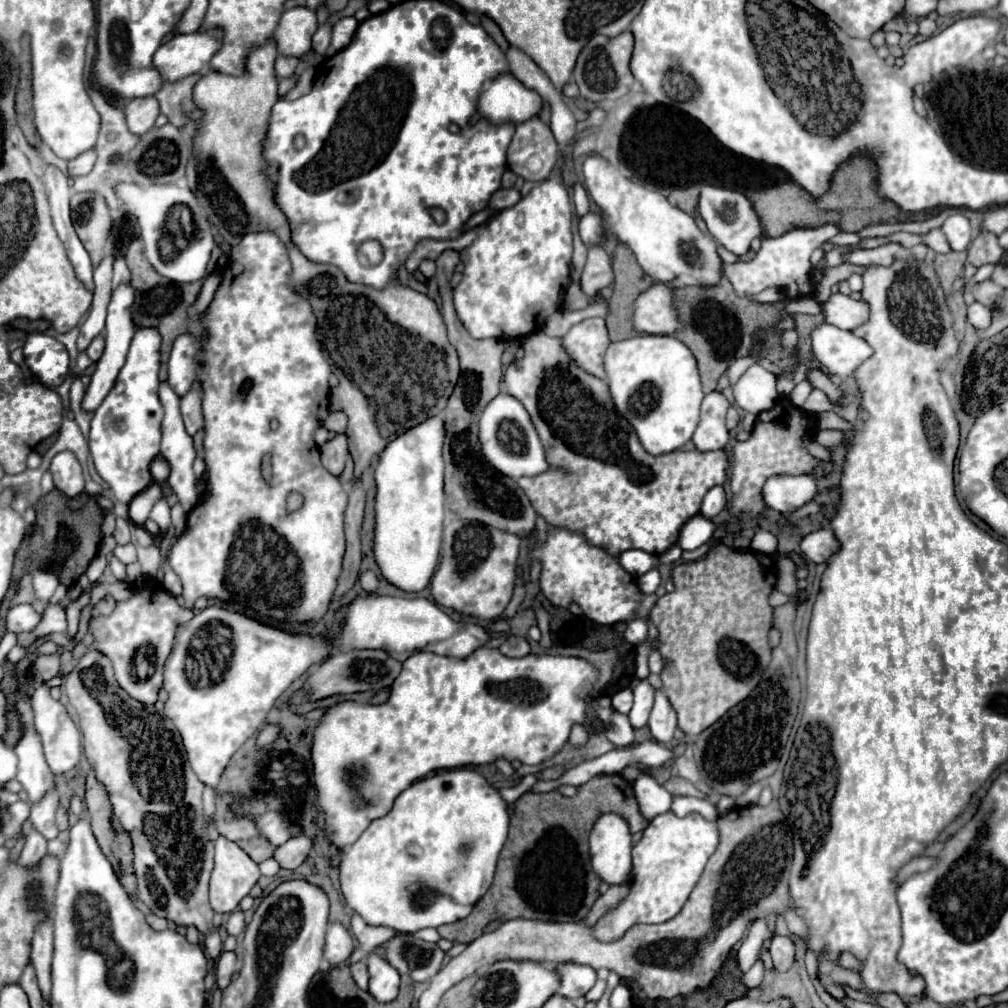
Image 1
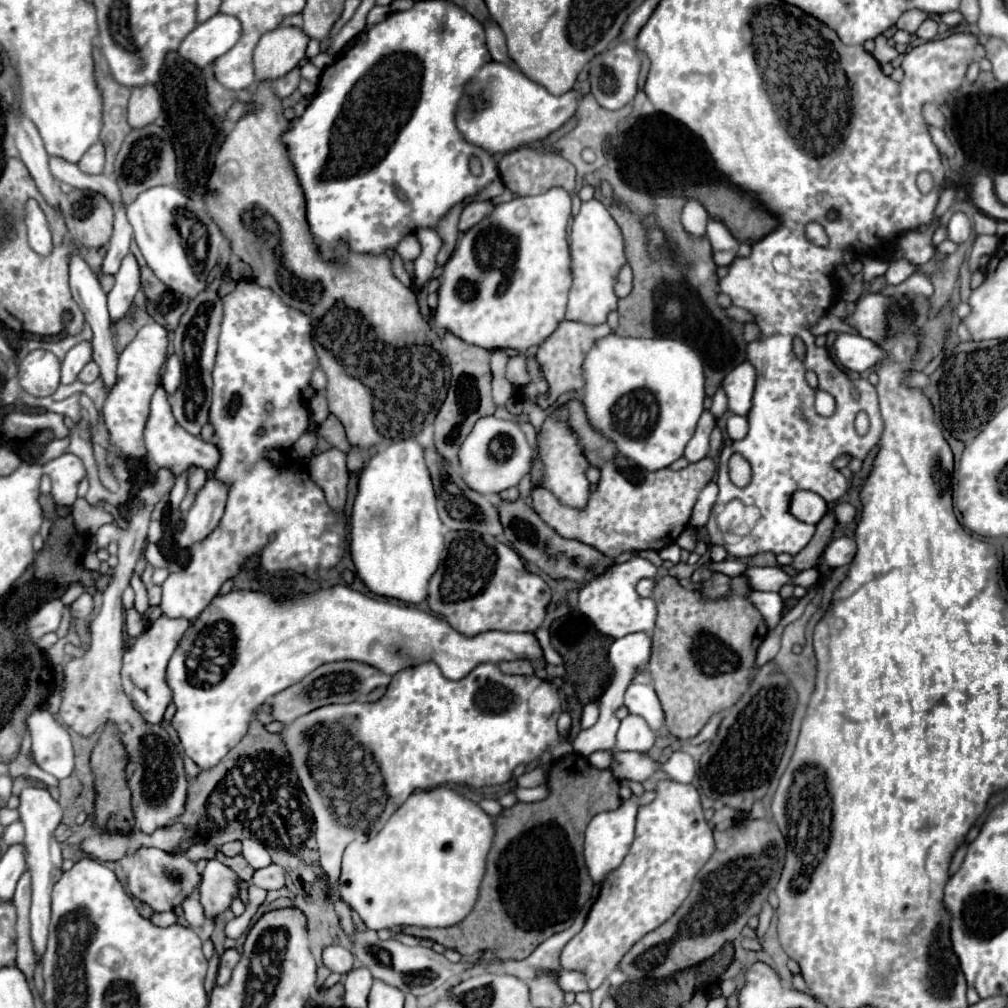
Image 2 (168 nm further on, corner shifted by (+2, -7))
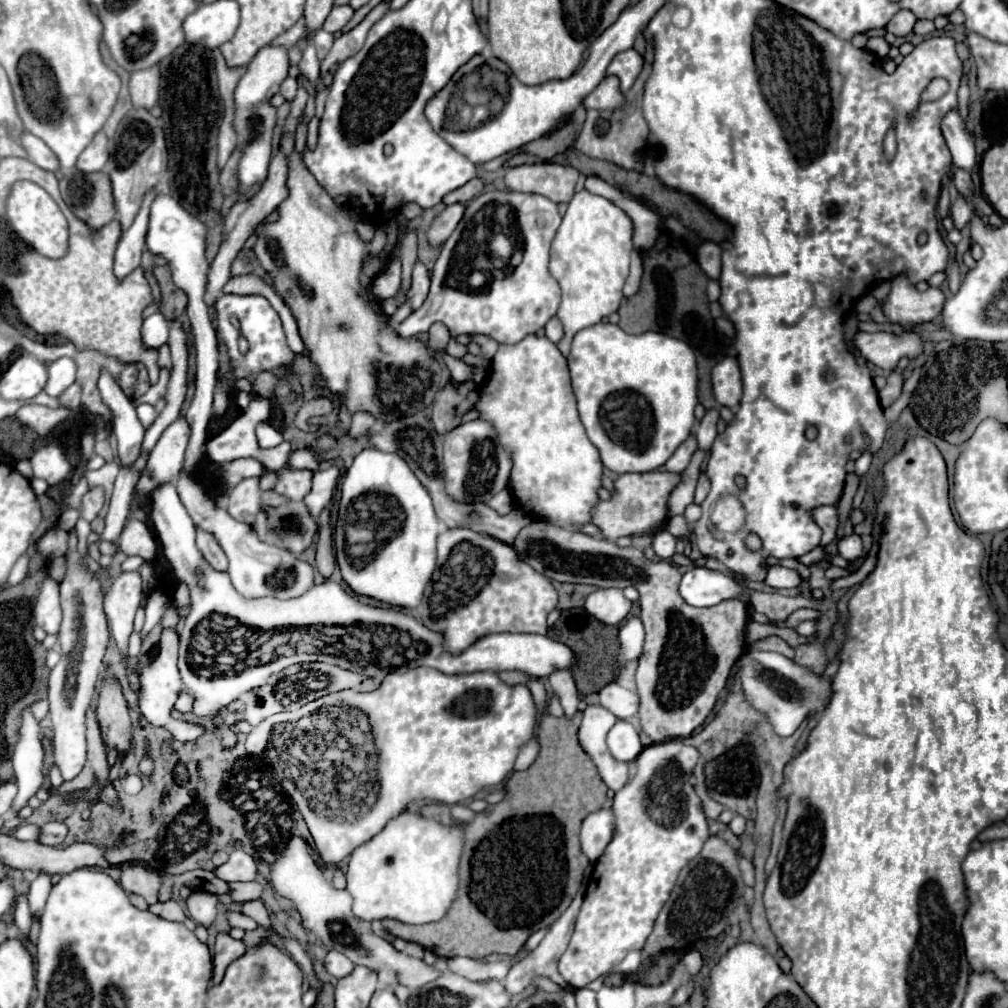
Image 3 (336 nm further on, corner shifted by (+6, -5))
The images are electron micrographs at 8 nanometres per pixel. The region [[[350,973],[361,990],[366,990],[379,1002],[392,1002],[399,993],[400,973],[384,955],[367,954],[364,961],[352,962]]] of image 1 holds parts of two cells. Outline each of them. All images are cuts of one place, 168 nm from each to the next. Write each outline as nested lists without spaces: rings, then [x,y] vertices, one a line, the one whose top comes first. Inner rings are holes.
[[[367,954],[364,959],[368,968],[368,992],[379,1002],[392,1002],[399,993],[400,973],[384,955]]]
[[[365,961],[349,963],[353,980],[361,990],[368,991],[368,968]]]

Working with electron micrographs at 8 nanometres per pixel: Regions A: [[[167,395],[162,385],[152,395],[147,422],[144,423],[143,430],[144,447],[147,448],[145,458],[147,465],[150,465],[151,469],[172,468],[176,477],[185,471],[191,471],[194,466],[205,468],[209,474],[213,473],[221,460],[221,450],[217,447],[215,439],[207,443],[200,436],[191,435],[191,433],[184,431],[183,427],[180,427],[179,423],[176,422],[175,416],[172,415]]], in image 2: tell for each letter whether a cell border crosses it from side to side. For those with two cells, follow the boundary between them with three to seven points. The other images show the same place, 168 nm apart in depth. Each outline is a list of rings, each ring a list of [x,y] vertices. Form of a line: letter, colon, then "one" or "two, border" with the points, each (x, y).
A: one

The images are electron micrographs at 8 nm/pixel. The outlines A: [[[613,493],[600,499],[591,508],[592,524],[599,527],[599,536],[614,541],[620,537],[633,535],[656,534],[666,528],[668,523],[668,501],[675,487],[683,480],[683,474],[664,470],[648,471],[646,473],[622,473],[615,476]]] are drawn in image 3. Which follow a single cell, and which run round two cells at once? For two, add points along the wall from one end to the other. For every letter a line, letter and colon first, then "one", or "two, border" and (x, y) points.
A: one

